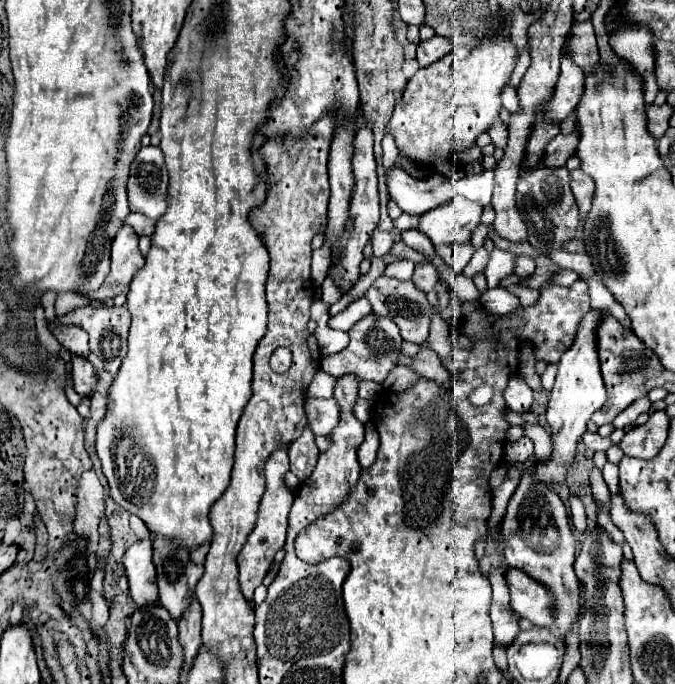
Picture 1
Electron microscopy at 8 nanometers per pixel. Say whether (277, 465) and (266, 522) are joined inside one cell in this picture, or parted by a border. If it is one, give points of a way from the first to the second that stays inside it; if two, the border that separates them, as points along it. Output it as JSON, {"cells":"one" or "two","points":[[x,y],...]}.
{"cells":"one","points":[[273,495]]}

